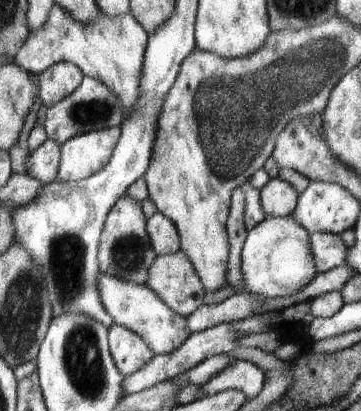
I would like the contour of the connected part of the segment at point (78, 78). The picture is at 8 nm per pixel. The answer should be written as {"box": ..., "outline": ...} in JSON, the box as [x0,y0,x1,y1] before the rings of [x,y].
{"box":[39,62,84,107],"outline":[[[68,62],[50,66],[39,76],[39,100],[42,105],[52,107],[70,96],[80,87],[84,78],[80,68]]]}

